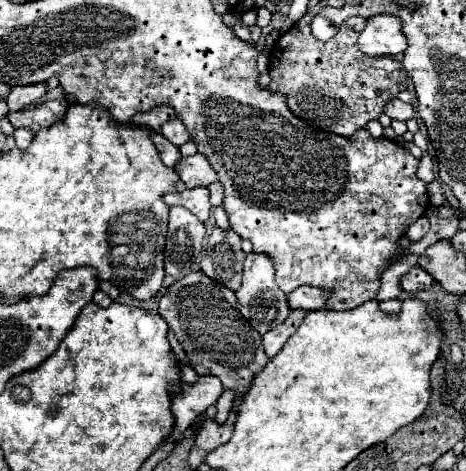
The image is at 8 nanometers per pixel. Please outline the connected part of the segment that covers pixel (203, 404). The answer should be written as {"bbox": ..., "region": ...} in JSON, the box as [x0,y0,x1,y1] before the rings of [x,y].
{"bbox":[168,376,222,440],"region":[[[202,376],[194,386],[184,384],[182,392],[172,396],[174,398],[172,412],[174,412],[176,428],[168,436],[168,440],[176,440],[188,426],[192,426],[196,416],[204,414],[210,404],[216,404],[220,392],[222,392],[222,384],[218,376]]]}

